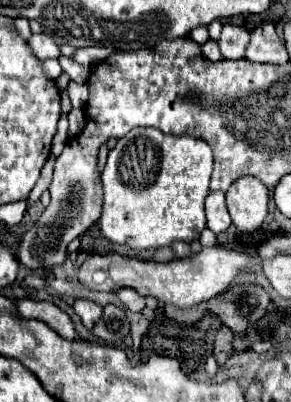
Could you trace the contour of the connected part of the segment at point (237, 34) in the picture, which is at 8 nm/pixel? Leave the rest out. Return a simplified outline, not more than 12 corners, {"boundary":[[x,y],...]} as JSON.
{"boundary":[[224,25],[218,43],[224,59],[242,59],[250,33]]}

